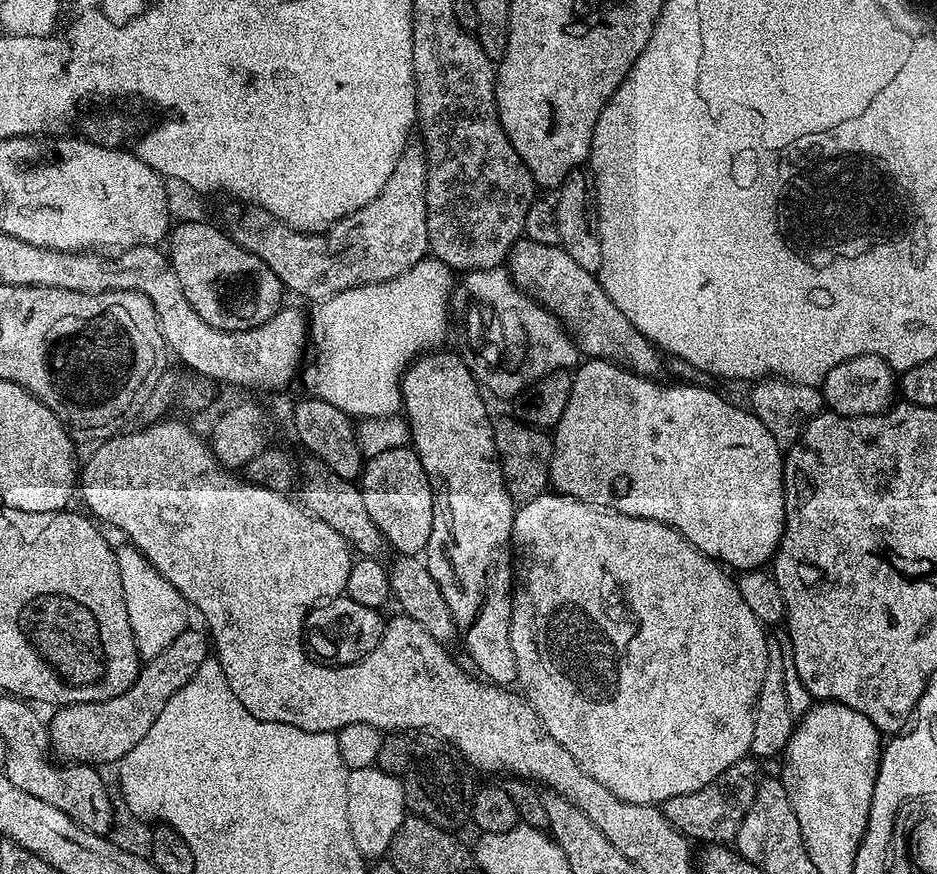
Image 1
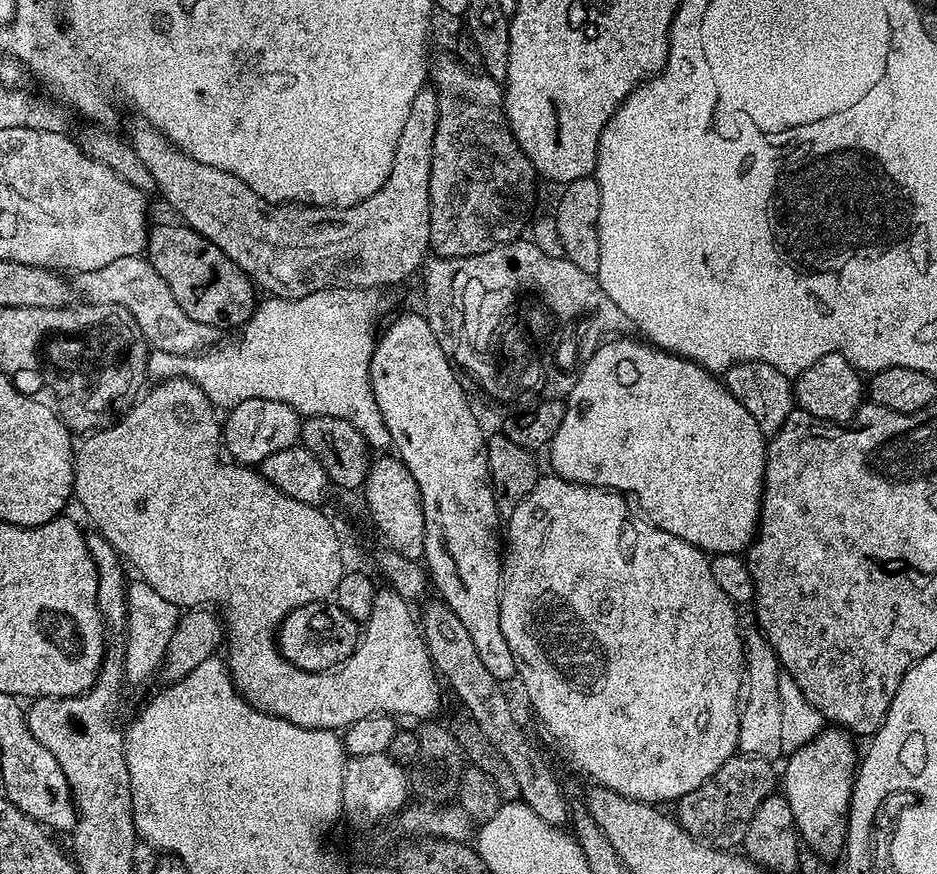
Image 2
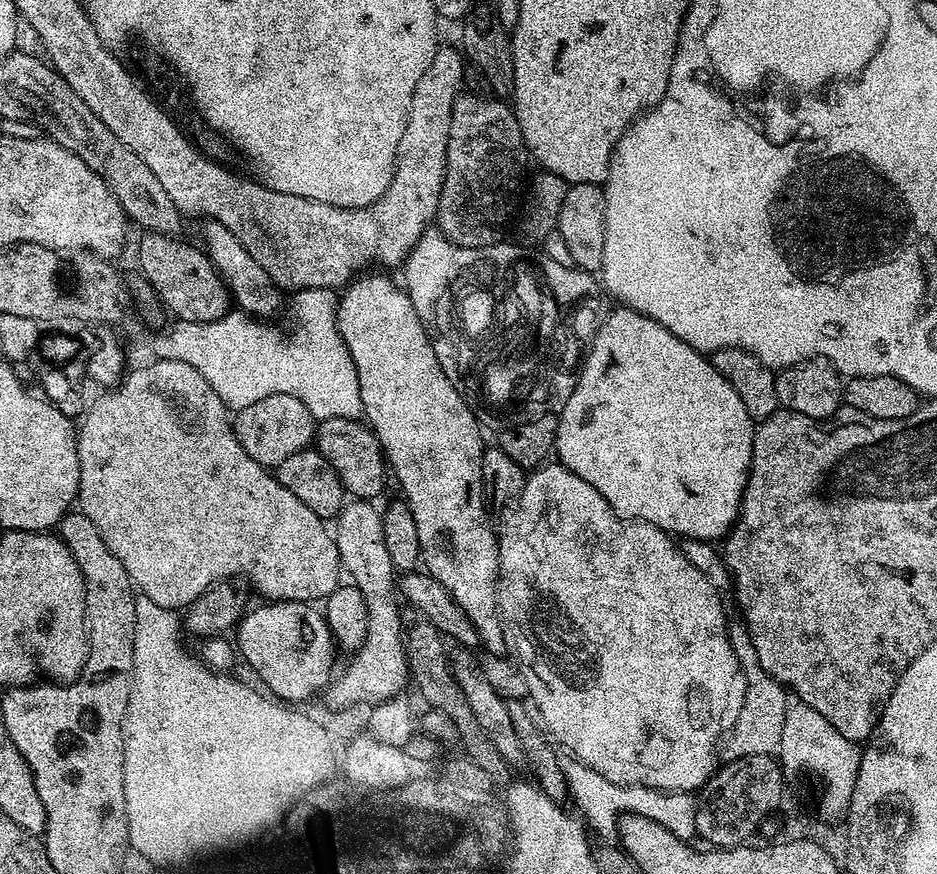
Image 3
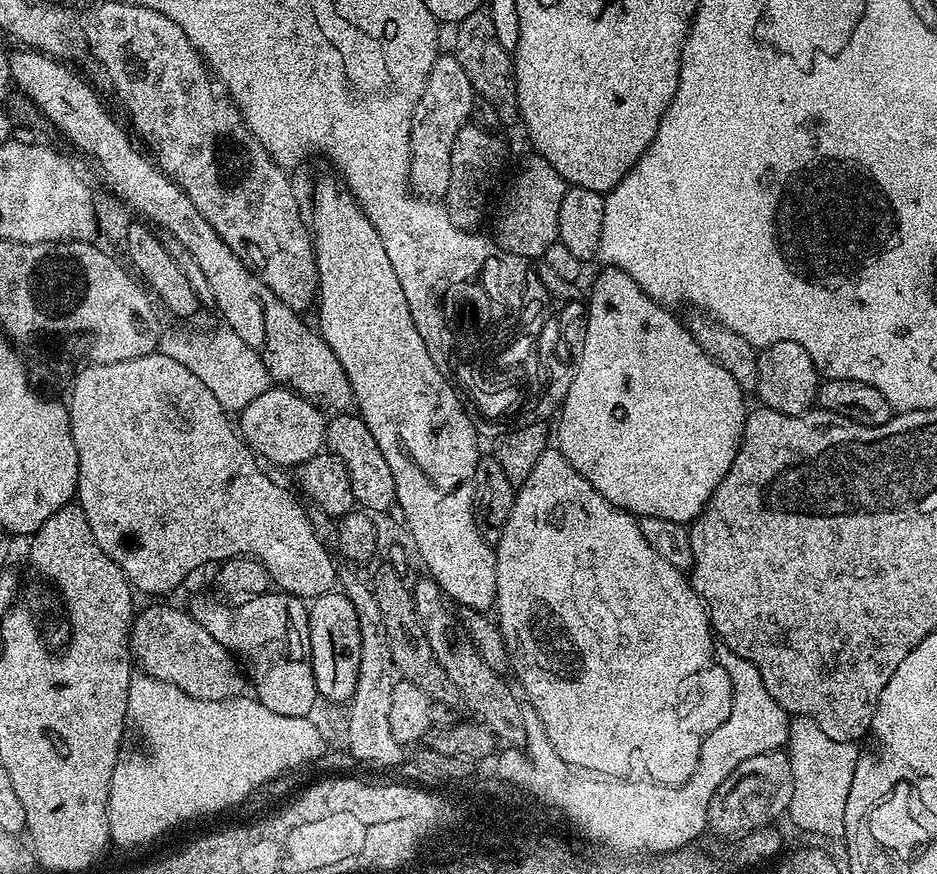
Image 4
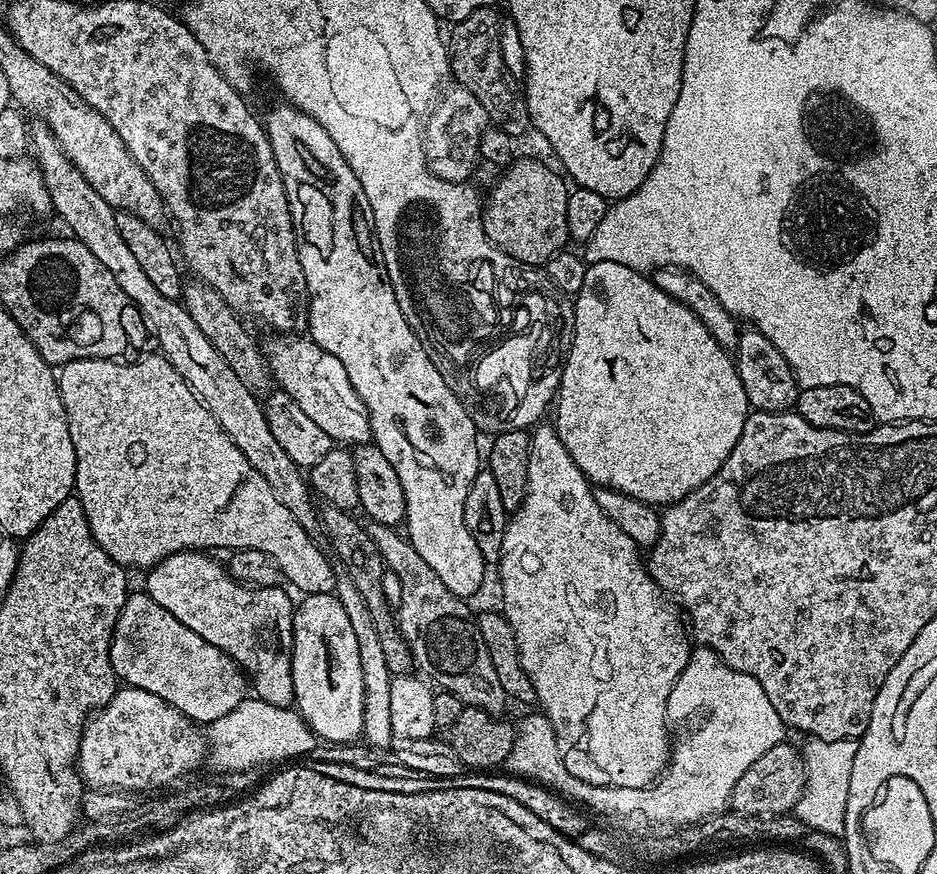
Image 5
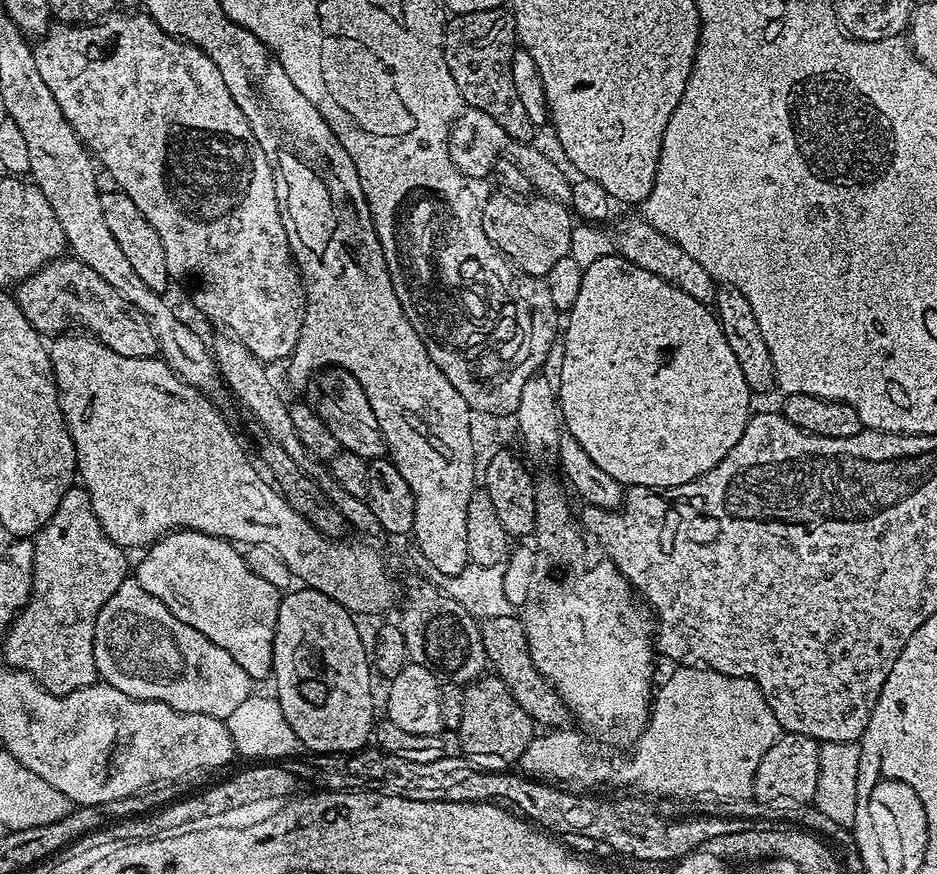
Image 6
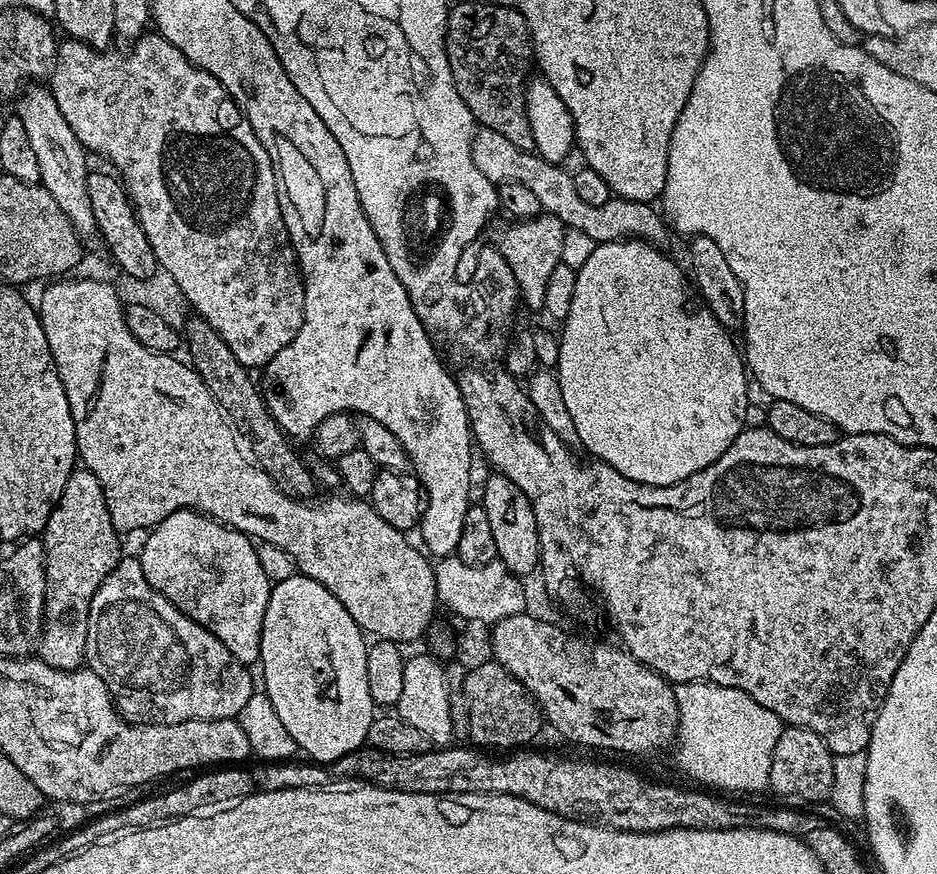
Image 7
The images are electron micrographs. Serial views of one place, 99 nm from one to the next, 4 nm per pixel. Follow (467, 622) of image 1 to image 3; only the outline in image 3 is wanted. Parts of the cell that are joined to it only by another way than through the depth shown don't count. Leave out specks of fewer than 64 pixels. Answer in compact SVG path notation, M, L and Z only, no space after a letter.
M376 272L359 276L339 293L336 325L354 362L354 370L358 370L363 419L380 443L391 475L392 472L396 475L404 491L402 500L413 516L423 567L435 580L442 582L450 598L462 606L466 618L470 618L474 630L478 632L483 651L503 657L506 649L496 601L498 536L494 528L488 525L488 516L484 513L486 497L482 482L482 458L486 444L480 441L481 421L476 419L475 412L468 407L464 395L454 387L450 378L446 378L445 365L434 354L434 346L407 291L399 283L396 285Z

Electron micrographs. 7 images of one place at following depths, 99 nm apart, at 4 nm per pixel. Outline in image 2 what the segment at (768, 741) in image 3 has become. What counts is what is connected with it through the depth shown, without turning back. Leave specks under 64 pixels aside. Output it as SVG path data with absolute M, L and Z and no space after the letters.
M752 626L749 632L747 629L743 638L746 691L742 696L740 710L739 751L745 756L760 756L763 760L775 761L782 753L781 699L778 698L778 680L782 671L780 659L768 645L768 640L759 627Z

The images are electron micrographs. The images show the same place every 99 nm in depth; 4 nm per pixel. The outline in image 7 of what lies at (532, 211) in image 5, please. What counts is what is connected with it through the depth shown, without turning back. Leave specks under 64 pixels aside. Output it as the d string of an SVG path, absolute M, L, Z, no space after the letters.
M542 212L539 216L533 216L516 220L512 222L512 225L504 227L498 236L498 248L501 256L504 258L503 263L507 266L509 273L512 274L518 284L517 289L521 298L521 301L532 310L541 311L545 302L546 283L550 278L551 271L554 270L554 266L560 264L562 254L562 243L564 237L567 236L567 229L564 227L564 223L560 219L553 215Z

